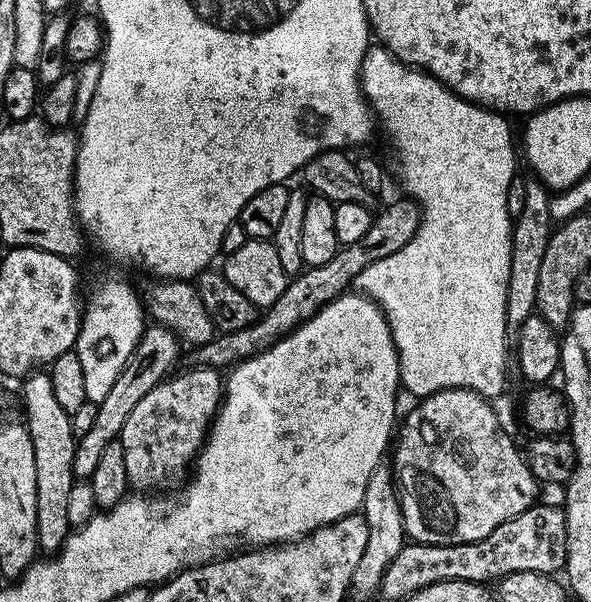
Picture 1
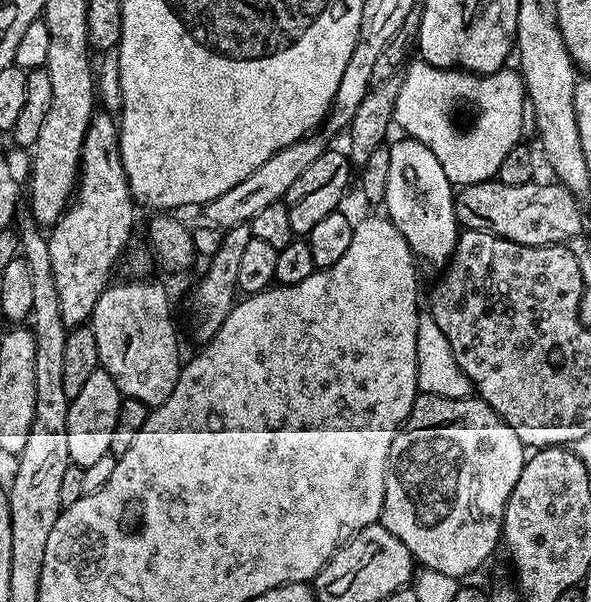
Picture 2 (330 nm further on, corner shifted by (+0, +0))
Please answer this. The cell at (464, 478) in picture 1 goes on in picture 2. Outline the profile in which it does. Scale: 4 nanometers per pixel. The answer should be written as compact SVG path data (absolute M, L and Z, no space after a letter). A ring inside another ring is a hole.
M417 395L407 420L404 421L399 432L396 433L394 442L390 446L388 455L388 473L384 479L384 505L380 511L380 520L384 528L410 550L413 561L423 566L429 572L441 572L447 576L465 578L471 572L476 572L492 556L492 551L498 548L504 530L504 511L506 502L514 490L514 482L518 482L518 474L522 474L522 466L526 459L526 445L520 441L518 434L505 422L487 402L479 398L455 400L454 398Z

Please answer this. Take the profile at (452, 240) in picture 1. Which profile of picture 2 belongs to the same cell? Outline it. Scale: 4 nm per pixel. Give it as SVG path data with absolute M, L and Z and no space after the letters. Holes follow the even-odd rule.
M419 58L413 59L407 65L406 71L403 73L401 90L394 106L395 127L400 127L405 137L422 142L422 146L426 146L430 154L438 158L442 170L446 170L446 178L453 186L482 183L484 180L499 177L502 161L512 148L521 143L520 135L524 132L526 93L524 79L519 71L515 67L505 66L491 76L481 76L458 68L435 68ZM459 104L465 104L473 112L472 125L465 132L456 125L456 107Z

